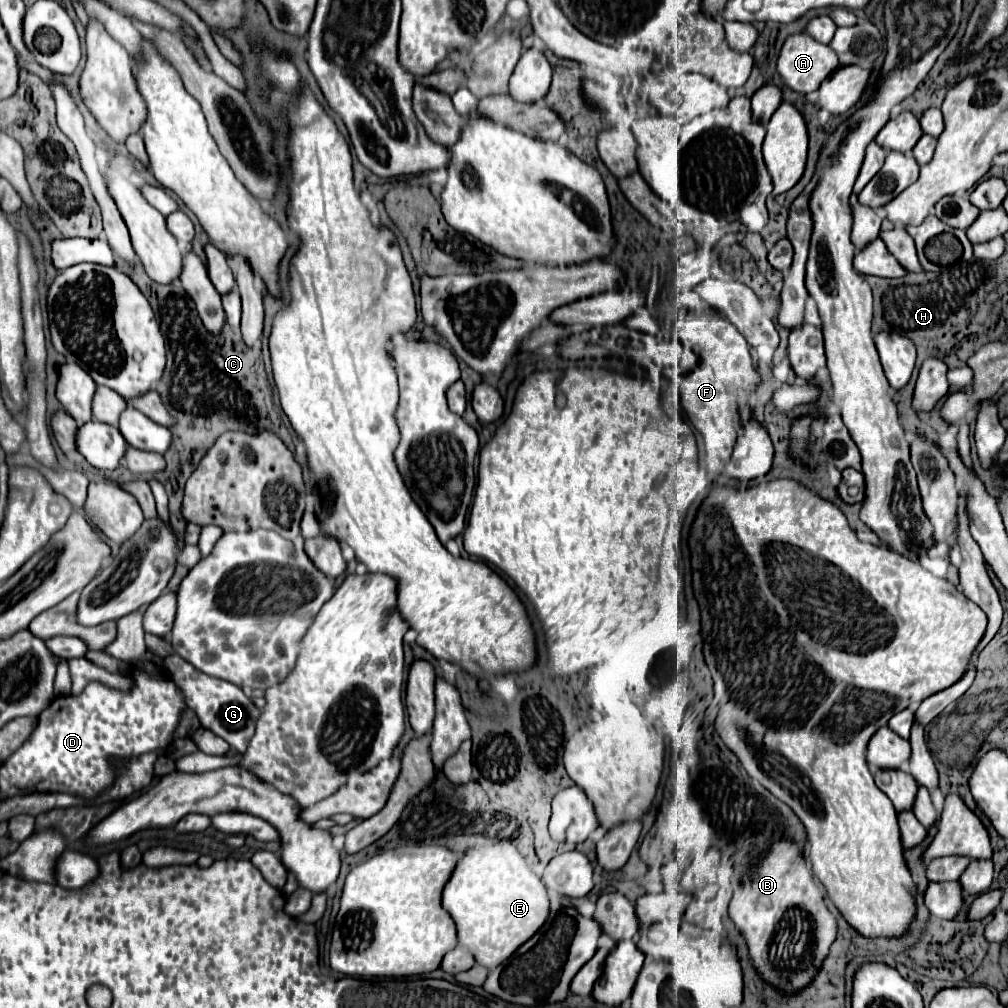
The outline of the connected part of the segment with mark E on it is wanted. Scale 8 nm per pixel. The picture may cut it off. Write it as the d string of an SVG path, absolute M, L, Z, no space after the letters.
M501 840L483 848L473 848L459 860L451 880L443 890L443 908L451 914L451 918L457 924L459 946L467 948L475 956L477 964L491 970L503 964L507 956L513 956L515 948L519 948L519 944L525 944L531 936L535 936L535 932L539 932L539 928L547 922L549 896L545 884L529 870L525 858L517 852L511 840Z

